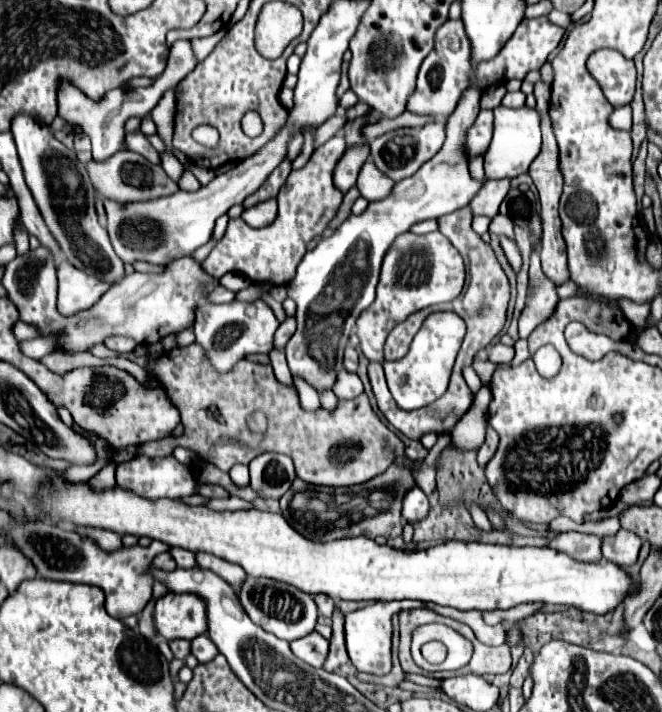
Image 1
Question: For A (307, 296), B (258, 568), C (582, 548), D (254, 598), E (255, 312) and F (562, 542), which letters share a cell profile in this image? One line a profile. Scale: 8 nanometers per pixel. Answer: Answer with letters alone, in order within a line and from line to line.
A
B
C F
D
E

